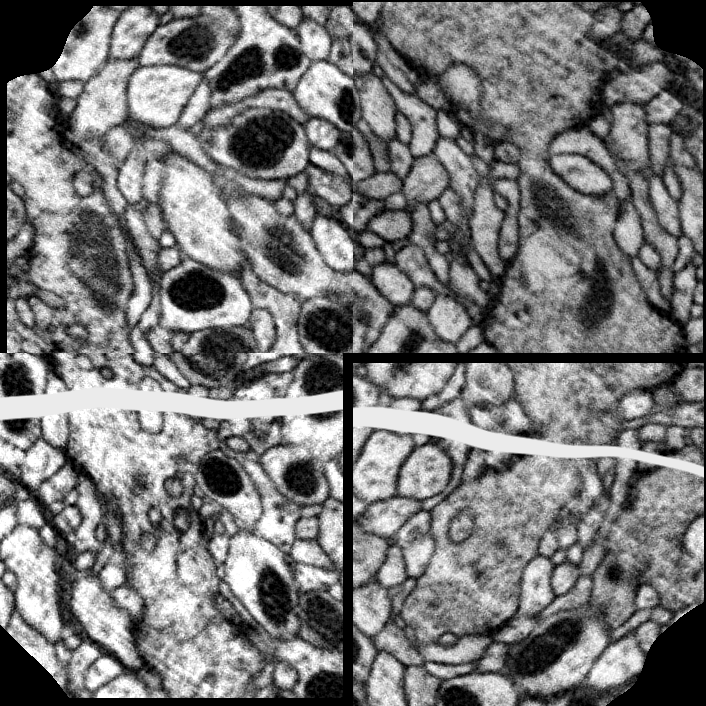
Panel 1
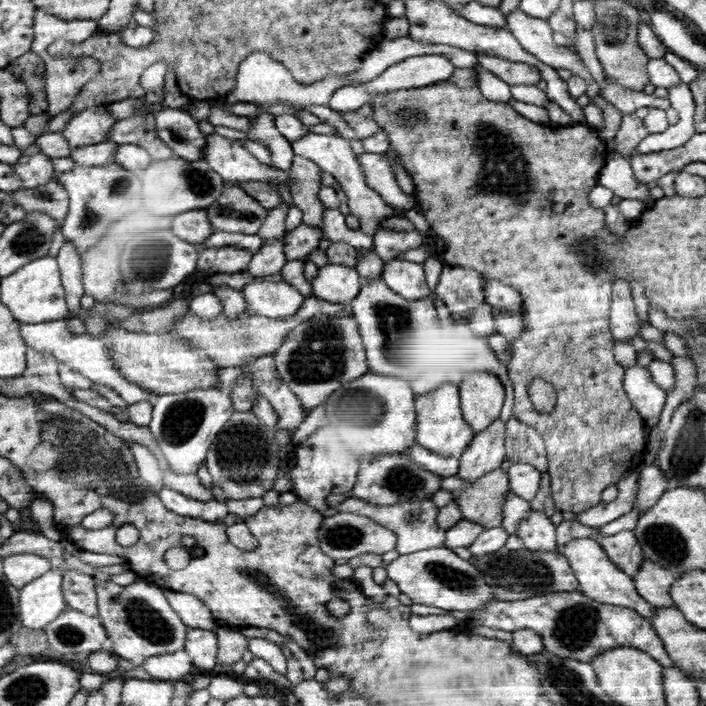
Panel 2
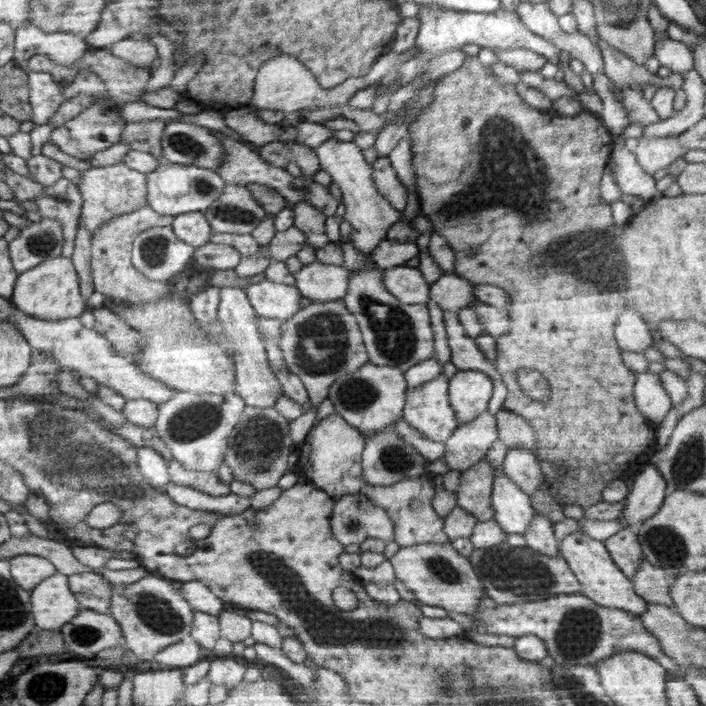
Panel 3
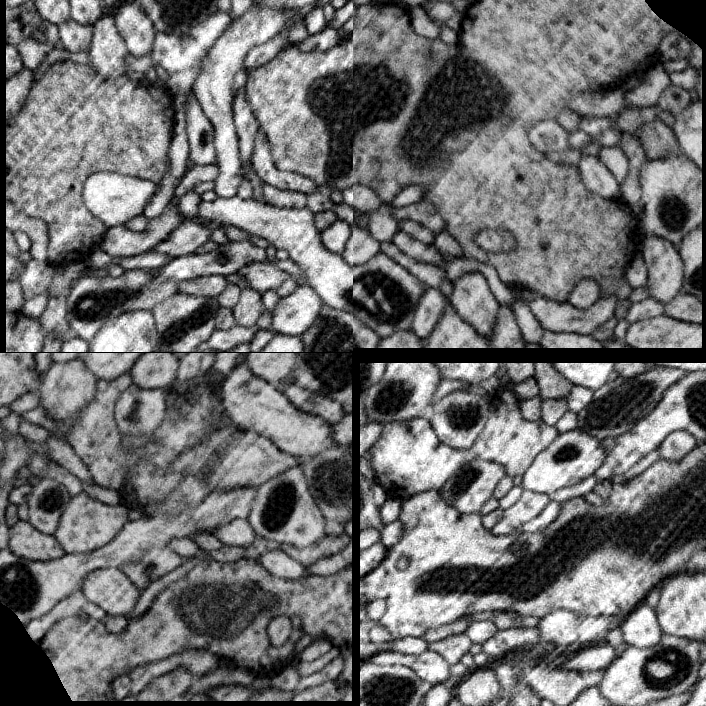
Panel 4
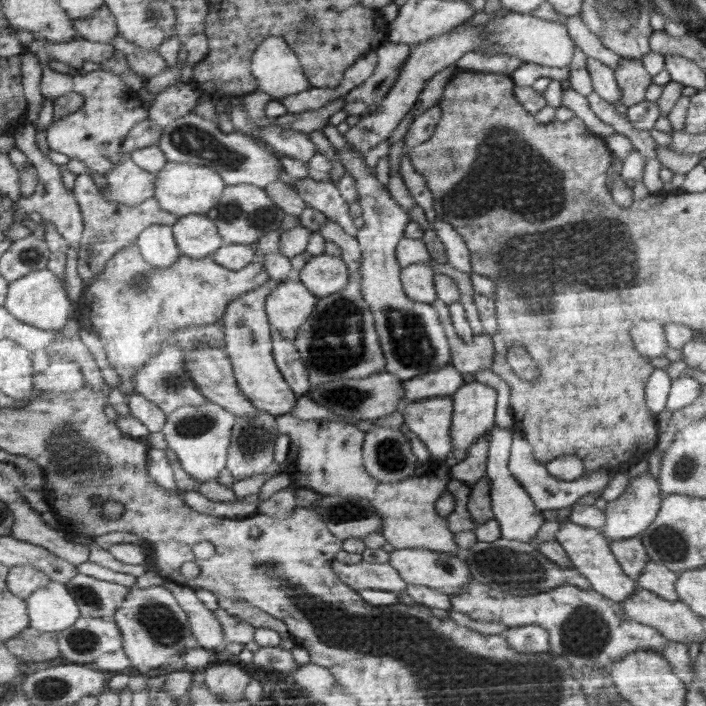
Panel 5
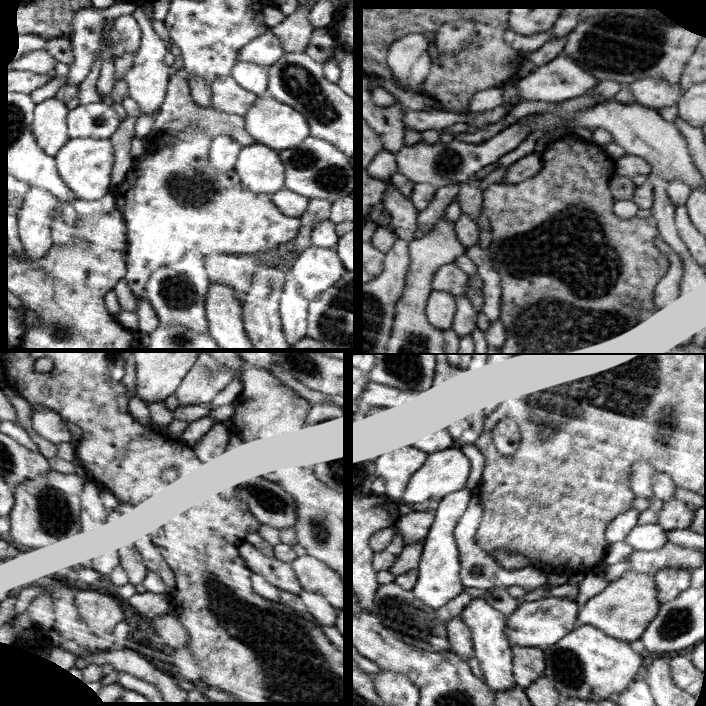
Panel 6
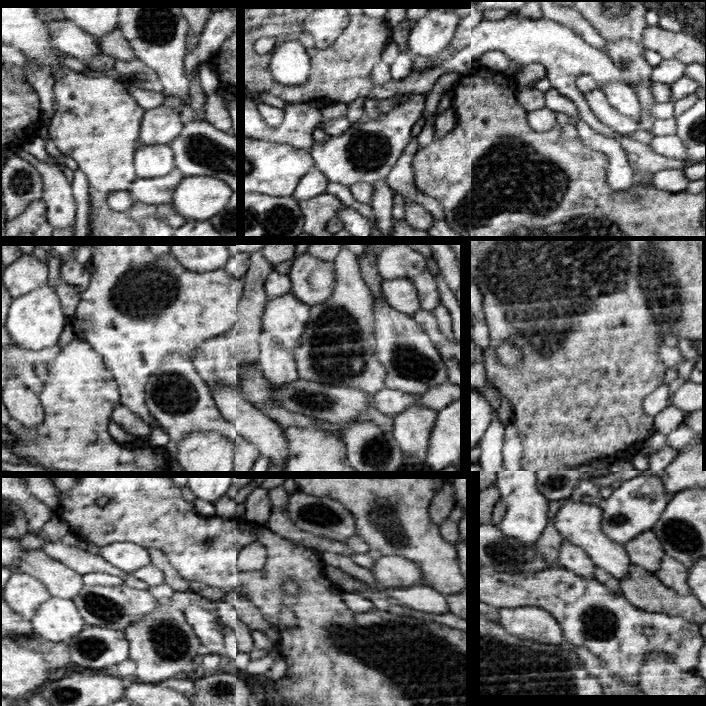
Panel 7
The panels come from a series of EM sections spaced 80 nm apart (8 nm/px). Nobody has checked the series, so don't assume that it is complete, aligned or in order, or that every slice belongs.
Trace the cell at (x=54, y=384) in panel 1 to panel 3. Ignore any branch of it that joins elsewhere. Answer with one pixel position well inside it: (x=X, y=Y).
(x=201, y=599)

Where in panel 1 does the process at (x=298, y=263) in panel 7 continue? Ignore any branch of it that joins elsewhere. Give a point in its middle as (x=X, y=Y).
(x=394, y=285)

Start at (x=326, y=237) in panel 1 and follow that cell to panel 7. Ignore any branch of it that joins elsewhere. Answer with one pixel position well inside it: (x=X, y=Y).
(x=286, y=317)

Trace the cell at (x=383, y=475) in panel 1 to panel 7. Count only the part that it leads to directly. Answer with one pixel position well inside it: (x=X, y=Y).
(x=412, y=428)

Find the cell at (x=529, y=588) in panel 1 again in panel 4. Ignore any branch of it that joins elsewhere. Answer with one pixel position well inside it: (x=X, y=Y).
(x=597, y=177)

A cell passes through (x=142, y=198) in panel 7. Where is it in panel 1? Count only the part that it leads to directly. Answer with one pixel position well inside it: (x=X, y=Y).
(x=265, y=54)

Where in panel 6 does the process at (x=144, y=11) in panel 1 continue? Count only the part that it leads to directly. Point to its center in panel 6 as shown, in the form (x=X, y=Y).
(x=51, y=117)

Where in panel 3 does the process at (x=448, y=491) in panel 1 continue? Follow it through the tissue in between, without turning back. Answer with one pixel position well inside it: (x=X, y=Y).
(x=467, y=357)

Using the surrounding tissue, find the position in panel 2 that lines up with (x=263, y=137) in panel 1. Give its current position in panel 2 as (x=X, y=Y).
(x=145, y=264)

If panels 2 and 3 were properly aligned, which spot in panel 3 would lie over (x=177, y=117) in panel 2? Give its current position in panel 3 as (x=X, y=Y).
(x=182, y=126)

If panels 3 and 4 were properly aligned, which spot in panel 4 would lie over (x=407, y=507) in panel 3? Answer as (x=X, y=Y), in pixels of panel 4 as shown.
(x=507, y=440)

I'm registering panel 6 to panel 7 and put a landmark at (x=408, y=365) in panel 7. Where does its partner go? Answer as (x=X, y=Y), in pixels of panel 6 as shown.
(x=403, y=367)

